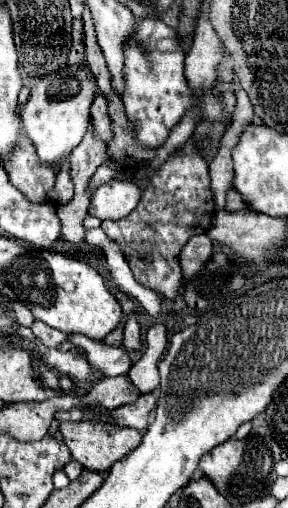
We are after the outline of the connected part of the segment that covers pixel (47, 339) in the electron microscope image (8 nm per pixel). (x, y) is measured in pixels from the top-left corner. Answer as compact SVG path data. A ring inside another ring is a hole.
M38 320L32 324L32 332L36 334L36 338L40 338L40 340L42 340L46 346L50 346L50 348L58 348L62 342L68 340L68 336L66 336L64 332L54 330L54 328L38 322Z

